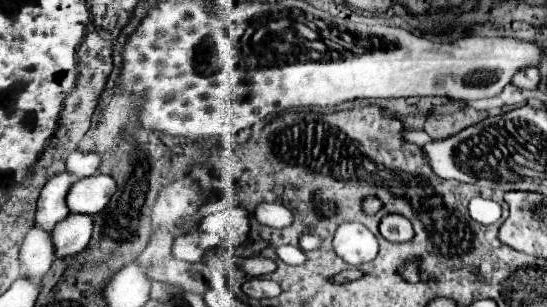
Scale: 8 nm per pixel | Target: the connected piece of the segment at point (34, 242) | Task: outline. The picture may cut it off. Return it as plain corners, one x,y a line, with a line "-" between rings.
32,228
20,246
20,268
22,276
40,282
54,262
54,248
50,234

